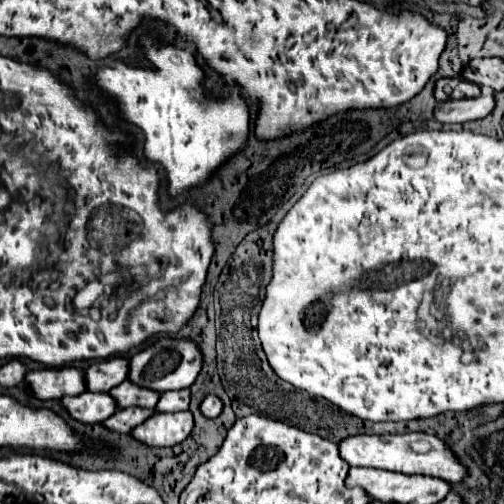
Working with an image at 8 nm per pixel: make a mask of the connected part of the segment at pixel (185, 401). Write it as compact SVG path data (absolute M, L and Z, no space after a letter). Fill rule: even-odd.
M176 390L176 392L166 392L160 396L156 404L156 412L182 412L188 410L190 404L190 390Z

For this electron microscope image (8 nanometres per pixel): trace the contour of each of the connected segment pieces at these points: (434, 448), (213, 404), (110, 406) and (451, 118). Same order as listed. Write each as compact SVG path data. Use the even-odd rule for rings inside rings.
M424 432L382 434L382 436L356 434L356 436L348 436L346 440L340 440L338 452L342 454L342 460L346 460L348 466L368 466L368 468L382 468L382 470L390 470L390 472L402 472L402 474L434 476L434 478L442 478L452 484L460 482L466 476L466 468L454 458L454 454L444 446L444 442L438 440L436 436L430 436ZM416 440L428 442L430 450L428 452L414 452L410 448L410 444Z
M206 396L200 404L200 412L206 416L206 418L216 418L220 412L222 412L222 400L216 398L216 396Z
M84 392L74 398L64 396L60 404L74 420L90 426L104 422L116 412L116 404L110 398L110 394L98 394L98 392Z
M478 96L468 100L446 100L434 108L434 118L442 124L464 124L488 116L494 108L494 96Z

